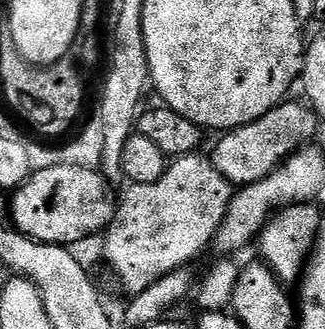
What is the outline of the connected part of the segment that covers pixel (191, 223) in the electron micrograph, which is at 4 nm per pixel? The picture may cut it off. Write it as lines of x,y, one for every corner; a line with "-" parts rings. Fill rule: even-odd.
191,151
181,157
173,158
173,160
167,164
166,174
160,179
156,179
156,183
148,183
147,185
131,184
129,188
122,193
127,192
123,195
122,201
120,197
120,200
117,202
114,211
114,220
110,222
104,233
104,238
106,237
106,261
110,264
111,271
118,276
119,283
127,289
127,294
143,293
145,289
152,287
152,283
164,279
164,275
168,275
177,269
187,268
187,266
191,264
189,261
196,260
209,245
213,246
215,244
218,236
218,228
222,226
222,221
226,218
226,212
230,206
231,199
234,198
236,189
235,186
231,185
228,179
216,169
209,156
204,155
204,157
201,157
200,154
201,152

